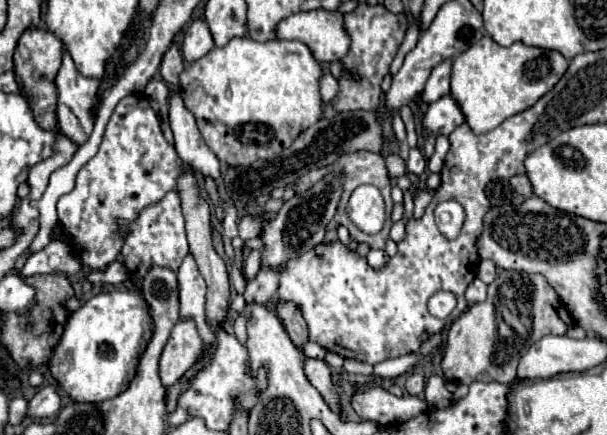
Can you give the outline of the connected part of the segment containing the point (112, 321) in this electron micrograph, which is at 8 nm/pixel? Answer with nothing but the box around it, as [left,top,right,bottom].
[49,290,153,404]

